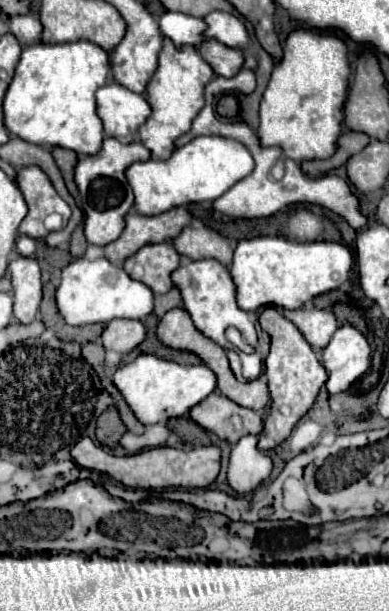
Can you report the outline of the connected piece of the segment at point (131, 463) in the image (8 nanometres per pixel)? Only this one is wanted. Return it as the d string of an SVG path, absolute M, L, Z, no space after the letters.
M81 438L71 448L73 460L87 470L97 470L103 474L109 474L113 480L121 482L127 488L143 488L143 490L163 490L163 488L205 488L215 482L217 470L221 464L221 450L219 446L199 446L189 452L177 450L177 448L151 448L143 450L135 456L111 456L105 454L105 450L91 442L91 438Z

